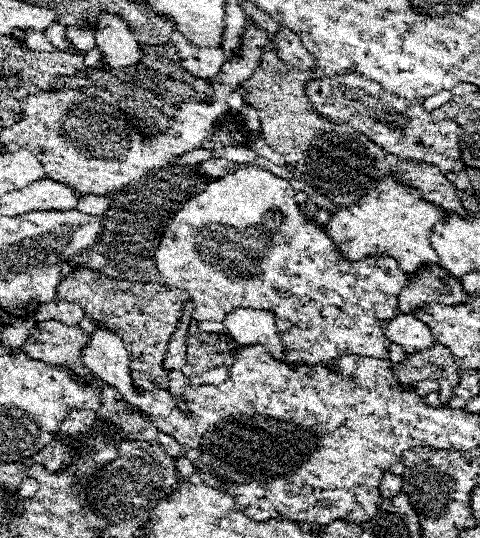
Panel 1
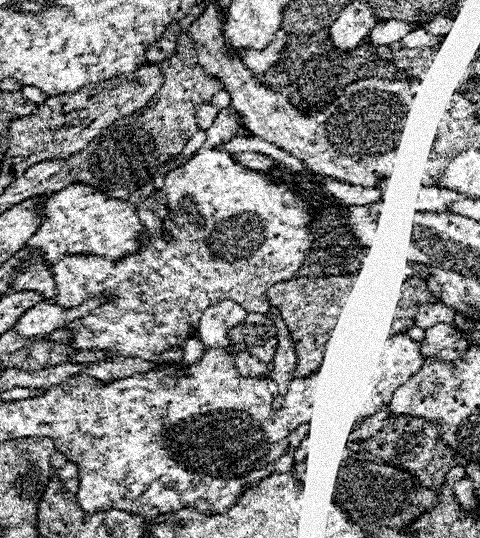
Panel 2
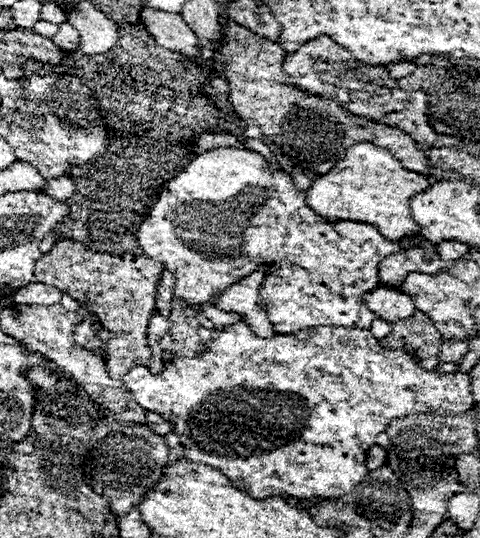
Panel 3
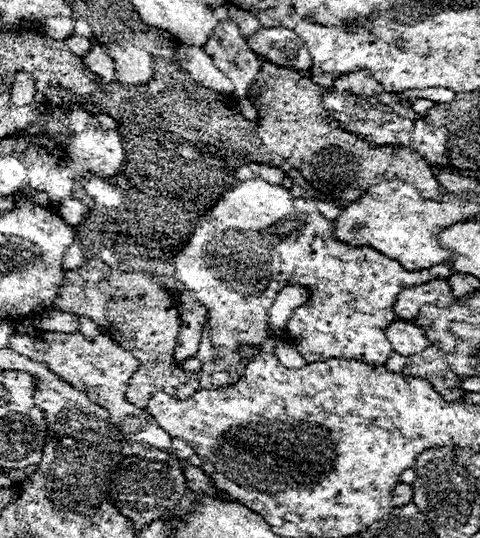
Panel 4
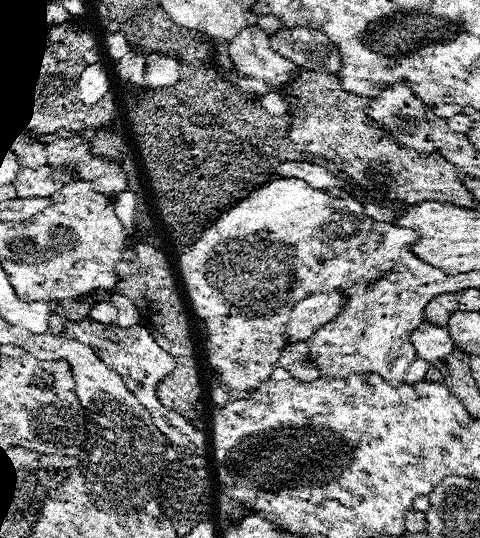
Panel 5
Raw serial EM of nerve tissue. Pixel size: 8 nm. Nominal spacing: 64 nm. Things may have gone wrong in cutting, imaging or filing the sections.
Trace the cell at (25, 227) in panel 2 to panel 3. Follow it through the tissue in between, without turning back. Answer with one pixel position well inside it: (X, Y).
(451, 211)

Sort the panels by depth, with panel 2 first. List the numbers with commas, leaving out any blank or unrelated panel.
2, 1, 3, 4, 5

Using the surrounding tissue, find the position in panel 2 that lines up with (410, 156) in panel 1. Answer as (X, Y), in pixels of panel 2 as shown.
(59, 153)

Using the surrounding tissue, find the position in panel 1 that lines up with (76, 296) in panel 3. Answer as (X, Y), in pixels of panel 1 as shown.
(97, 317)

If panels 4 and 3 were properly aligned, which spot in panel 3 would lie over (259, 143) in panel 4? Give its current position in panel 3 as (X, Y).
(231, 111)

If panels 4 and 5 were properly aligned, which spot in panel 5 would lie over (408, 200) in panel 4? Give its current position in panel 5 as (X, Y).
(452, 216)

